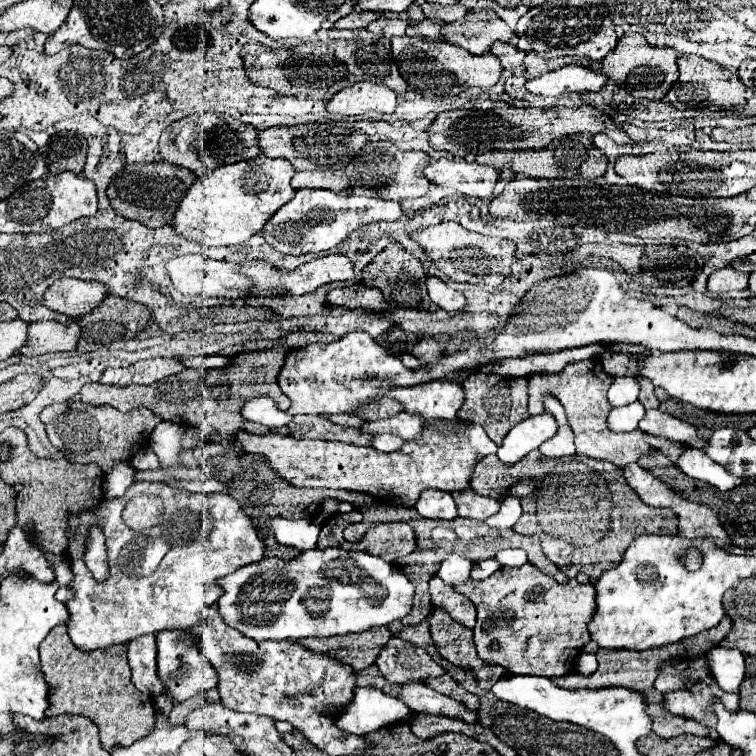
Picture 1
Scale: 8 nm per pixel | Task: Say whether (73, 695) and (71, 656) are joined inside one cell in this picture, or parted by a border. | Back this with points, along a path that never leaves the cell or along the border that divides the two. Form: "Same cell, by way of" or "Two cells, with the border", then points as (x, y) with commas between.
Same cell, by way of (75, 674)

